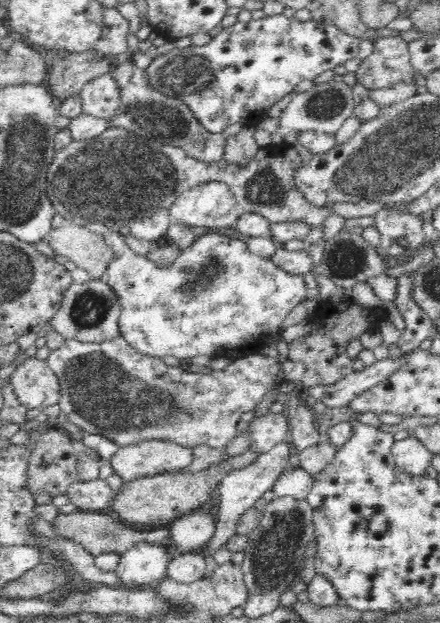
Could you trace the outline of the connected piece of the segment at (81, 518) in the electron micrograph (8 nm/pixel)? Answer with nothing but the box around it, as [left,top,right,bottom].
[51,509,170,556]

